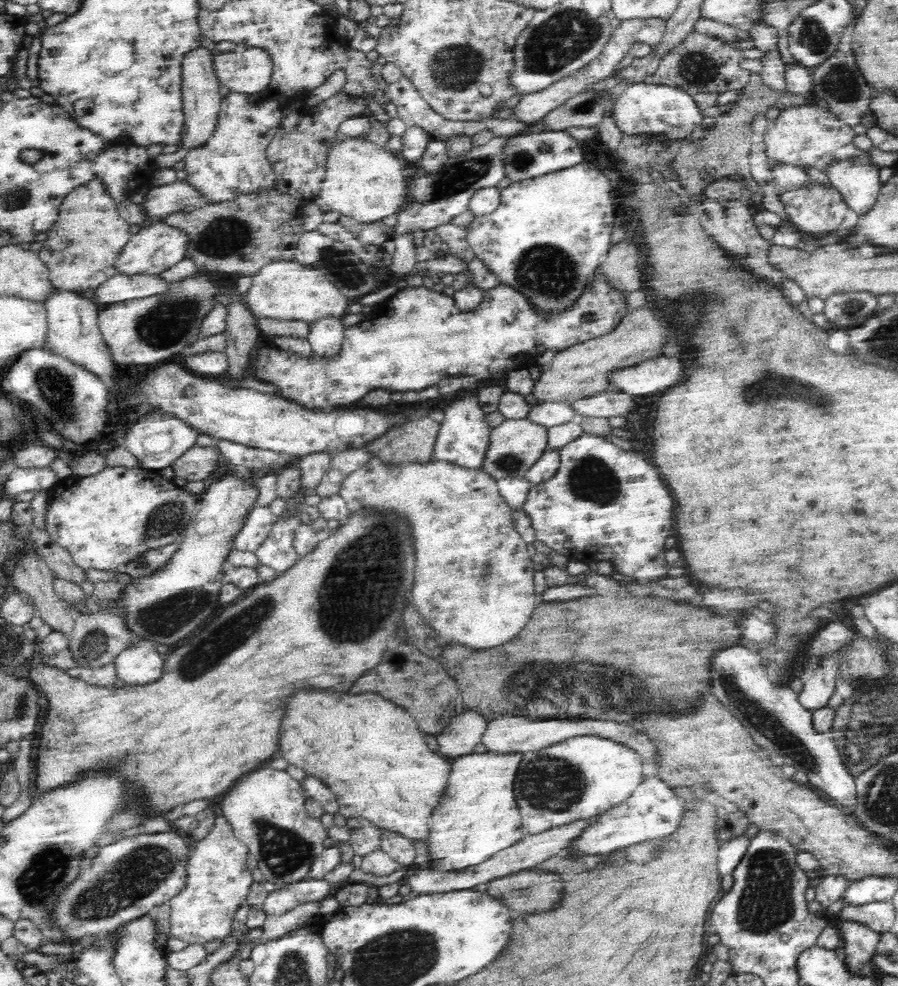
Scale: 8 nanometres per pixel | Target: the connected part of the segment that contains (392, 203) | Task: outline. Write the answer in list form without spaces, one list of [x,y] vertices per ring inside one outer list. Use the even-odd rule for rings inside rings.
[[[344,138],[326,153],[324,178],[319,184],[318,200],[326,210],[336,210],[356,222],[369,223],[394,214],[400,206],[407,179],[407,164],[400,156],[370,141]]]

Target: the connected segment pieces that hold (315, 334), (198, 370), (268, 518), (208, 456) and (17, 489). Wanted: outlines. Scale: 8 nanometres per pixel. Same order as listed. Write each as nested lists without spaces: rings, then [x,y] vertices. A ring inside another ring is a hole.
[[[321,316],[309,323],[308,332],[305,338],[310,342],[313,353],[318,355],[331,355],[340,348],[345,327],[341,317]]]
[[[205,350],[204,352],[188,354],[184,365],[200,377],[210,379],[224,378],[230,368],[226,351]]]
[[[256,505],[246,520],[246,526],[236,536],[236,548],[242,552],[256,553],[256,550],[266,540],[274,522],[275,516],[268,505]]]
[[[194,445],[184,451],[172,464],[174,476],[186,478],[188,481],[205,480],[217,467],[216,449]]]
[[[17,467],[9,474],[4,484],[4,493],[11,495],[30,490],[49,492],[57,483],[56,474],[49,467],[29,469]]]

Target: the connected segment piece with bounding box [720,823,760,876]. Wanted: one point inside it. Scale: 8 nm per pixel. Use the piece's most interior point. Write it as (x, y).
(734, 851)

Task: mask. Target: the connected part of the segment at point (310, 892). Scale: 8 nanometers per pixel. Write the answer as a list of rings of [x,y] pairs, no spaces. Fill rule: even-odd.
[[[295,880],[291,882],[286,882],[286,886],[278,886],[278,888],[273,888],[268,891],[267,897],[264,902],[264,912],[265,913],[280,913],[288,912],[292,910],[297,904],[304,904],[305,902],[318,902],[326,898],[326,895],[333,888],[338,888],[338,886],[330,886],[330,884],[324,882],[323,880]]]

